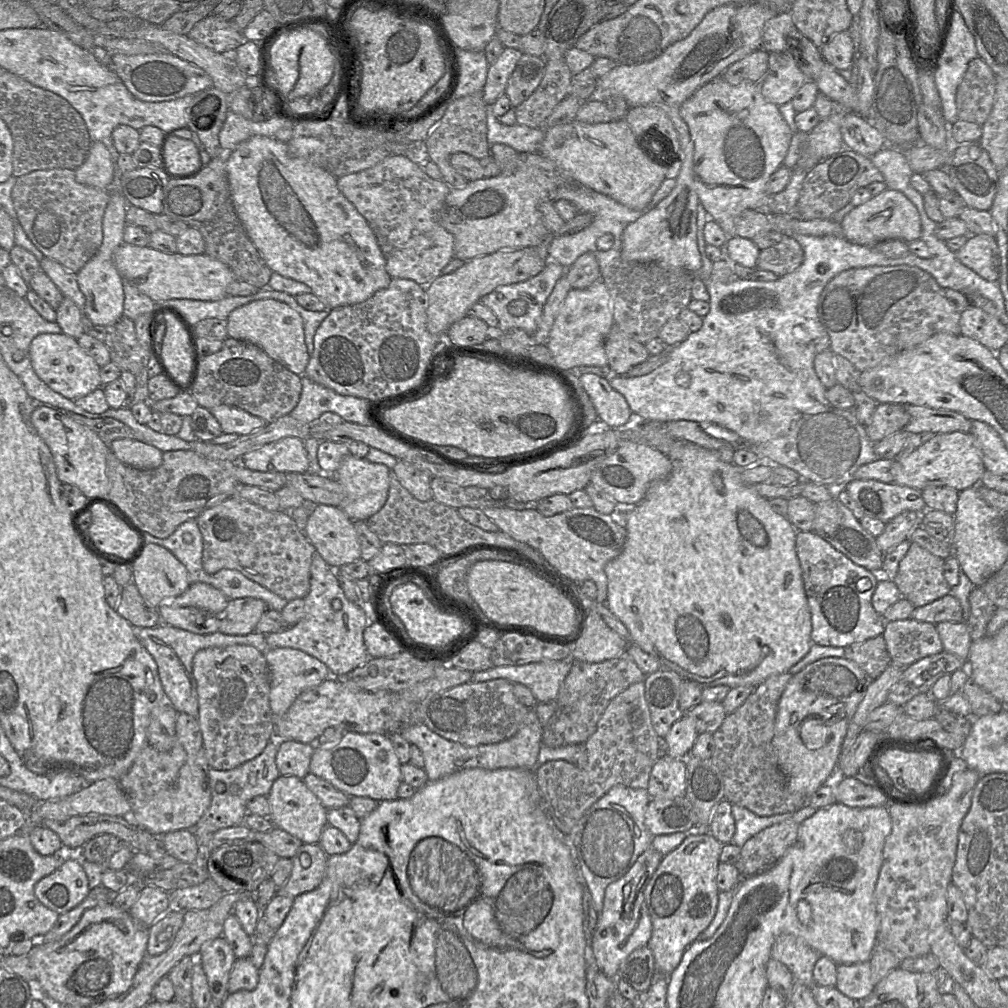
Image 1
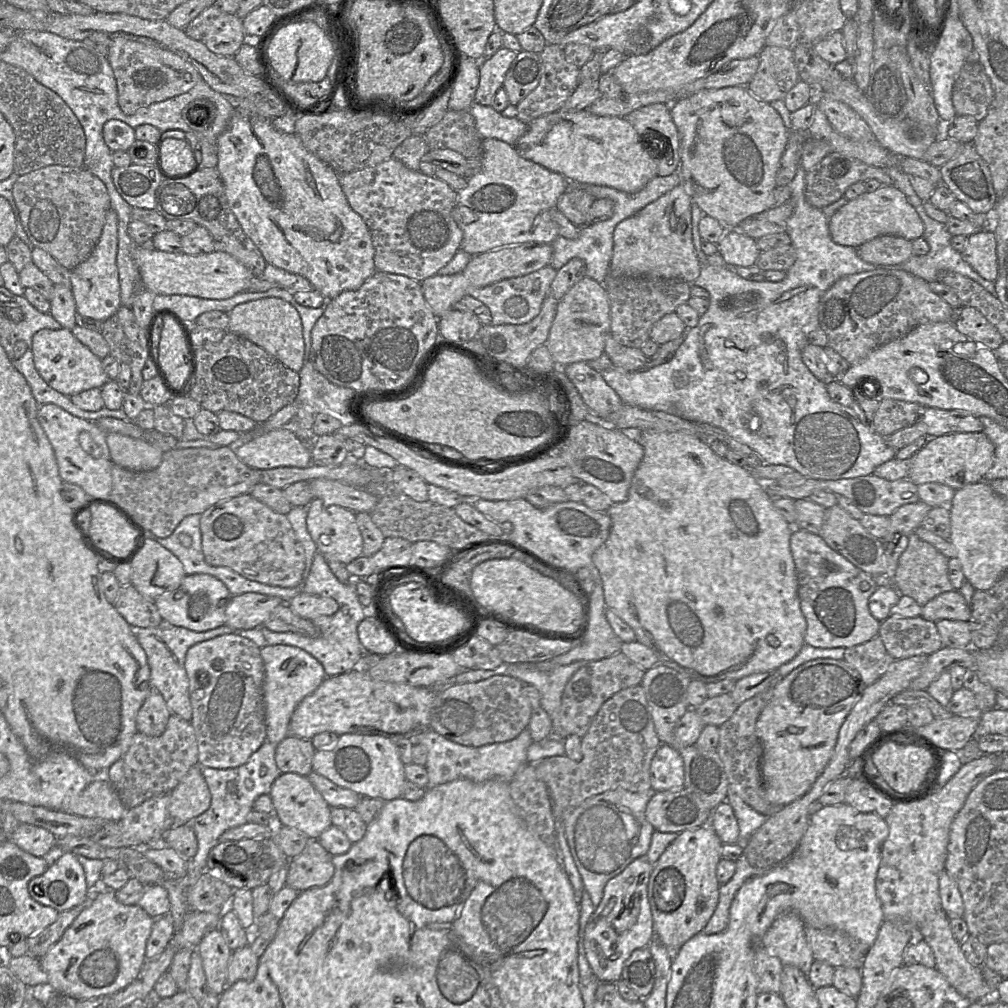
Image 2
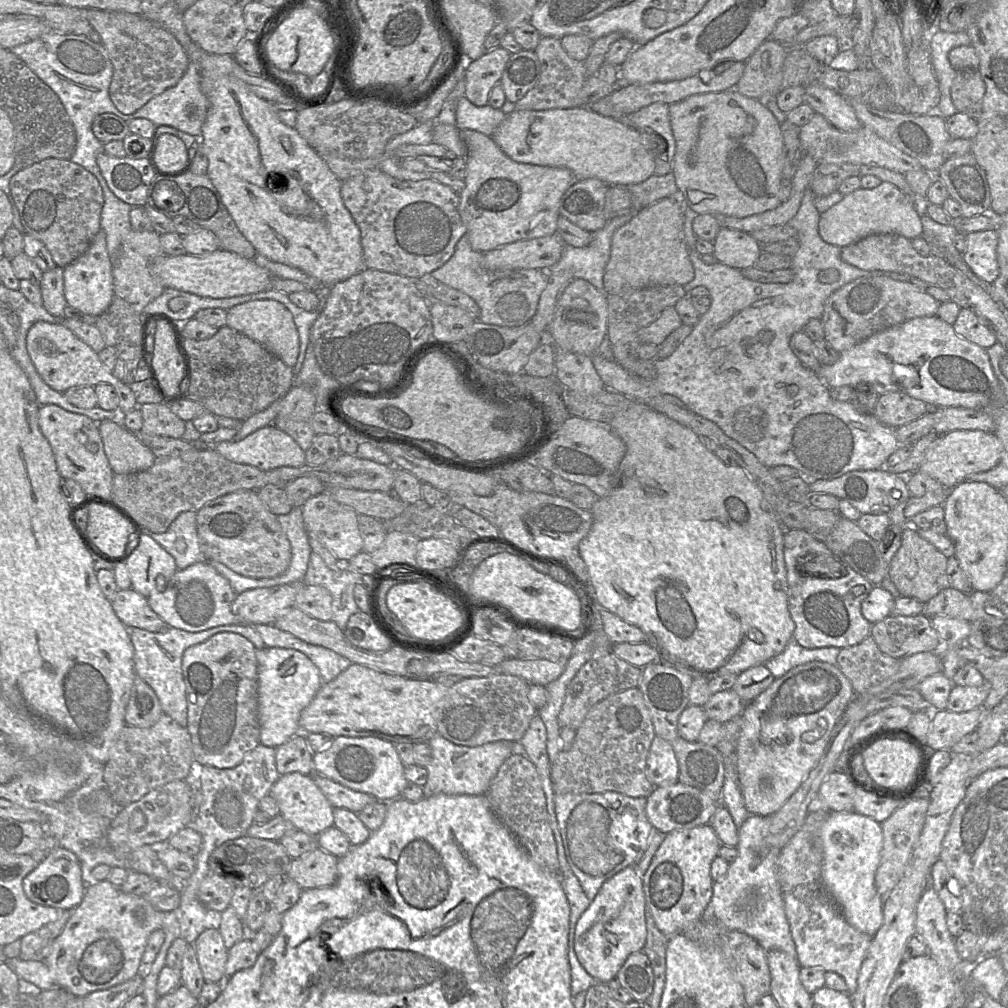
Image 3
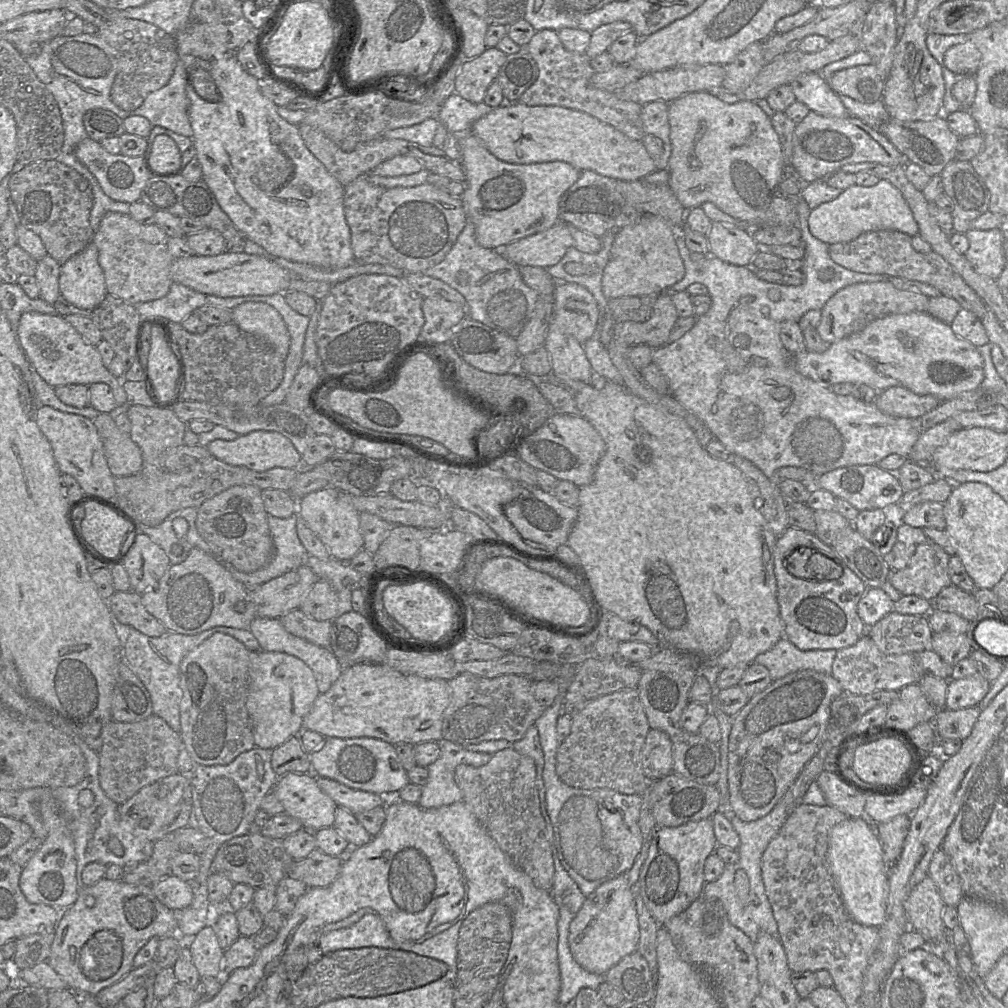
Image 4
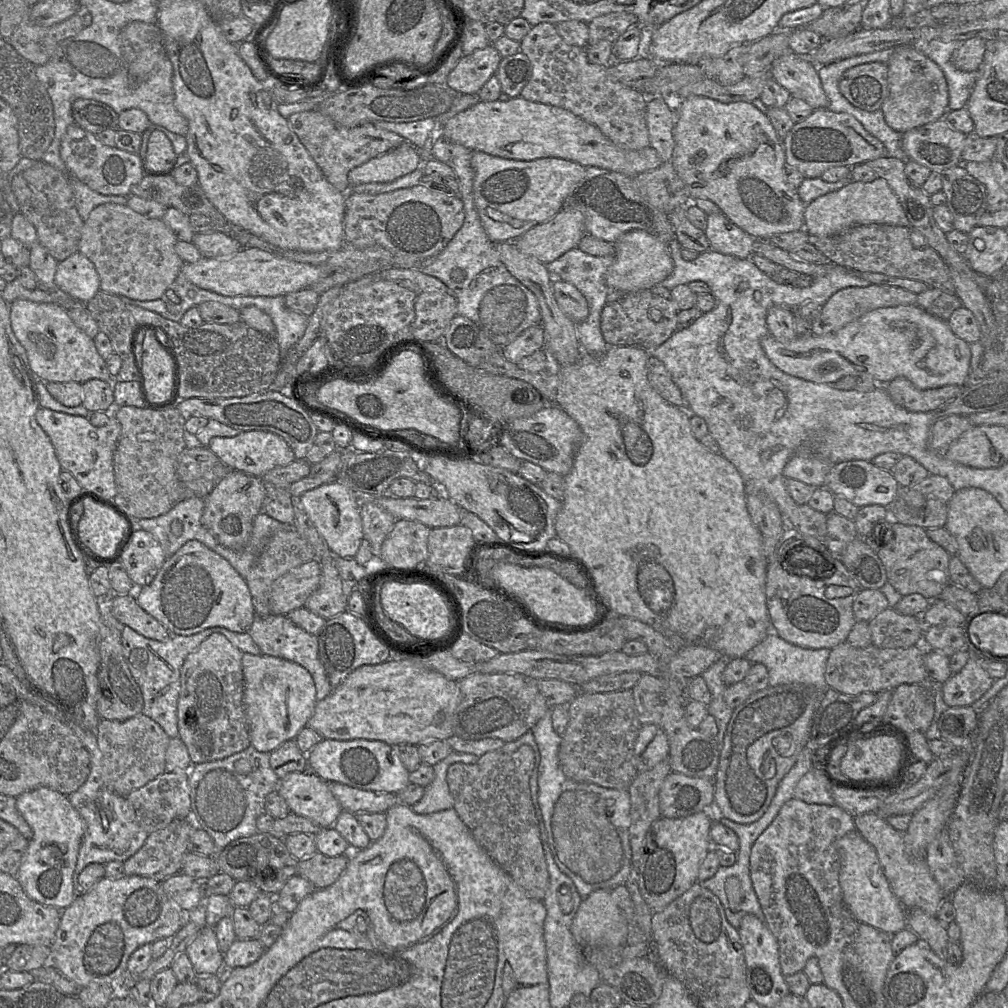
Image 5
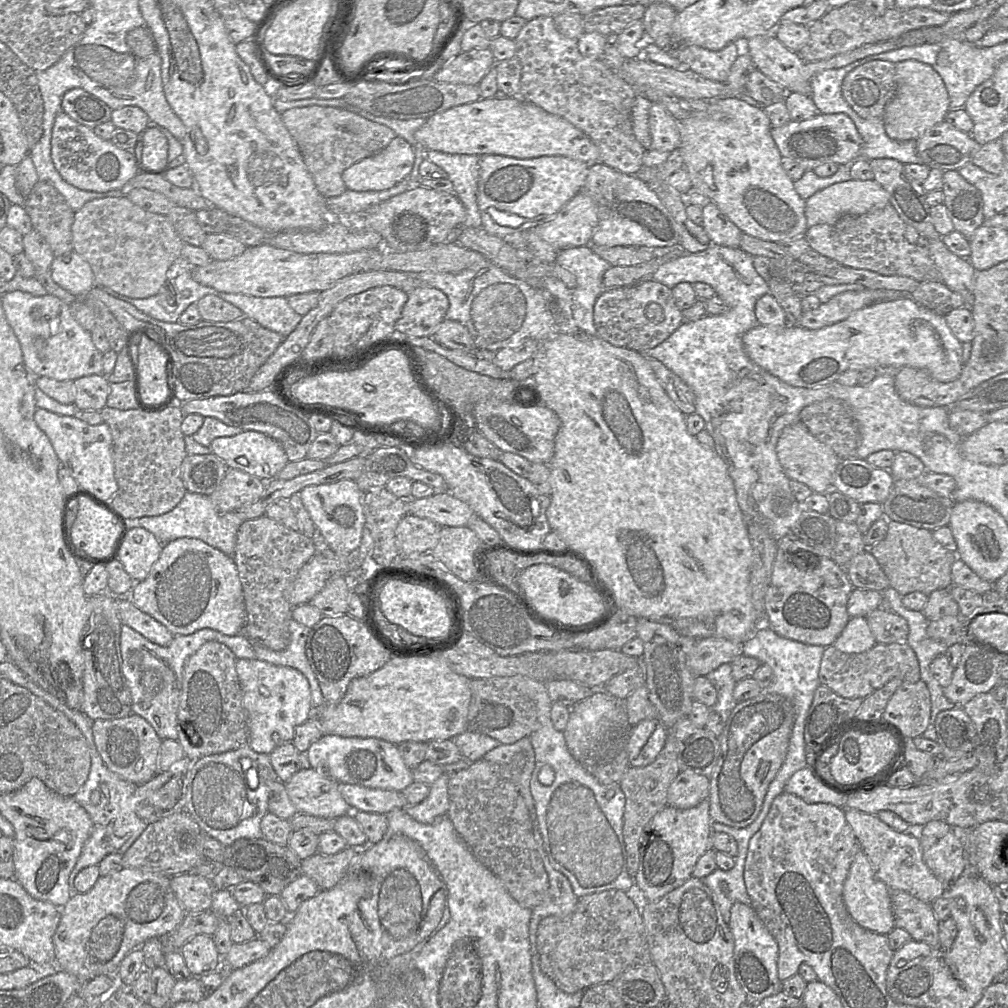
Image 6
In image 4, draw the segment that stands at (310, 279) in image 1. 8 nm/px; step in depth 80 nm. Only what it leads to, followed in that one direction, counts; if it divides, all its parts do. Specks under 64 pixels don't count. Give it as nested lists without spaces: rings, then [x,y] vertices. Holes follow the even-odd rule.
[[[190,21],[187,27],[175,36],[179,60],[185,68],[185,89],[188,98],[188,115],[193,130],[192,141],[196,157],[202,166],[203,180],[215,195],[222,210],[228,215],[238,231],[265,249],[269,254],[293,262],[308,264],[317,268],[333,270],[345,268],[355,261],[351,248],[351,232],[344,212],[344,187],[305,146],[298,126],[284,120],[277,111],[277,105],[265,97],[259,88],[259,80],[248,74],[235,57],[221,44],[209,39],[207,27]]]

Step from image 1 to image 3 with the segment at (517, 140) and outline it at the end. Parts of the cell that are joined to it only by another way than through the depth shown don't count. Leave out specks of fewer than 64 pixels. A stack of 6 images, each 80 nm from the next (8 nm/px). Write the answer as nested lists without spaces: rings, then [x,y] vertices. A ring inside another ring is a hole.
[[[466,97],[458,100],[455,126],[461,130],[472,130],[492,137],[506,114],[500,109],[485,105],[478,107]]]

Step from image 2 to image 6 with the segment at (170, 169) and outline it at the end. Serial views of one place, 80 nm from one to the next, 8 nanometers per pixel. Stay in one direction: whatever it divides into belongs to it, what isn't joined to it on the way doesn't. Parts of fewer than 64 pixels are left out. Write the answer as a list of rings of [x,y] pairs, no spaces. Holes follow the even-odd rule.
[[[147,127],[142,132],[143,149],[141,155],[142,172],[158,172],[169,165],[167,160],[168,142],[157,128]]]

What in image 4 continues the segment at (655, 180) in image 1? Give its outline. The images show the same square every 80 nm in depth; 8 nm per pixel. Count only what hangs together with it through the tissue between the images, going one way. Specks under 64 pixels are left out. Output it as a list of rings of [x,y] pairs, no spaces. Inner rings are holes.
[[[519,101],[509,107],[498,106],[478,119],[473,124],[471,133],[481,139],[496,158],[511,164],[563,161],[580,171],[592,170],[600,175],[627,182],[641,180],[656,170],[655,163],[641,140],[631,139],[585,112],[562,106],[527,106]]]

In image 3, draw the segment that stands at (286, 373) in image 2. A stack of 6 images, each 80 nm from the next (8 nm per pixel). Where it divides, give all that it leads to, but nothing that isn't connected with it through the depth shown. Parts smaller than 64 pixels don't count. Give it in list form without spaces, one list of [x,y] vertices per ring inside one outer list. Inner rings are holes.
[[[225,325],[216,334],[204,340],[184,338],[184,348],[190,359],[190,385],[188,399],[200,403],[207,412],[245,421],[252,415],[263,411],[274,401],[281,399],[294,385],[293,368],[264,346],[246,335]]]

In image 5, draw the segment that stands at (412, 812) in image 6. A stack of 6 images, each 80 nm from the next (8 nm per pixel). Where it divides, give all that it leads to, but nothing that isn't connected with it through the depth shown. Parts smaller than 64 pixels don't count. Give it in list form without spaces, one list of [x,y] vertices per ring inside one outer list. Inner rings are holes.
[[[452,751],[447,757],[433,766],[434,779],[425,787],[423,797],[410,806],[420,815],[440,812],[453,808],[454,800],[447,783],[448,768],[454,763],[474,764],[479,757],[474,754]]]

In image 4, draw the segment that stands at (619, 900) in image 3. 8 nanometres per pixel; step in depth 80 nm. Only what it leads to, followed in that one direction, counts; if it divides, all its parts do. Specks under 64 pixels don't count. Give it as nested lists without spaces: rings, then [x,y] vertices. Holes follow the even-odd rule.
[[[622,874],[594,890],[571,921],[569,947],[575,961],[585,970],[605,975],[623,957],[637,951],[639,923],[634,901],[634,887]]]

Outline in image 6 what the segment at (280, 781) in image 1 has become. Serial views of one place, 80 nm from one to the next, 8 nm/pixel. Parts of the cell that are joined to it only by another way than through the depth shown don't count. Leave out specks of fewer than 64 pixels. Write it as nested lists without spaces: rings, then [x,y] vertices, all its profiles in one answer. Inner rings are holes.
[[[301,769],[285,783],[286,792],[298,814],[307,814],[320,818],[337,819],[351,813],[351,807],[343,799],[338,782],[320,775],[315,769]]]

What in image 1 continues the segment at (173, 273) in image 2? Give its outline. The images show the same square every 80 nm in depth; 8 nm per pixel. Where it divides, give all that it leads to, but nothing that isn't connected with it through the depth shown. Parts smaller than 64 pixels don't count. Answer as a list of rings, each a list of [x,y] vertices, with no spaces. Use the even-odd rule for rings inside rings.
[[[123,243],[114,253],[114,264],[122,279],[127,279],[155,302],[175,298],[217,301],[227,296],[226,288],[235,280],[226,264],[206,254],[167,254],[149,246]]]

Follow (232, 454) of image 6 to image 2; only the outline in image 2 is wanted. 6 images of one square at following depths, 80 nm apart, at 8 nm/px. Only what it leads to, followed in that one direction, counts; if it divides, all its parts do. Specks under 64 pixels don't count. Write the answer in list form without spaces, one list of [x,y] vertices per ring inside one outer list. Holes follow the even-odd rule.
[[[288,430],[258,433],[237,447],[234,453],[240,461],[254,469],[306,468],[312,463],[311,450]]]

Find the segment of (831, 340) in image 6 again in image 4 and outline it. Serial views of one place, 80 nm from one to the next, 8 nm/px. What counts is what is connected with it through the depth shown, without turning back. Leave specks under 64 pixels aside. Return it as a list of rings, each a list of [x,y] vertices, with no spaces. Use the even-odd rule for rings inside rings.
[[[927,312],[892,314],[878,318],[822,352],[808,350],[792,355],[794,368],[802,375],[824,386],[838,383],[864,383],[881,392],[892,386],[903,386],[918,395],[931,394],[941,402],[960,393],[978,388],[984,379],[984,361],[977,347],[957,336],[950,325]]]

